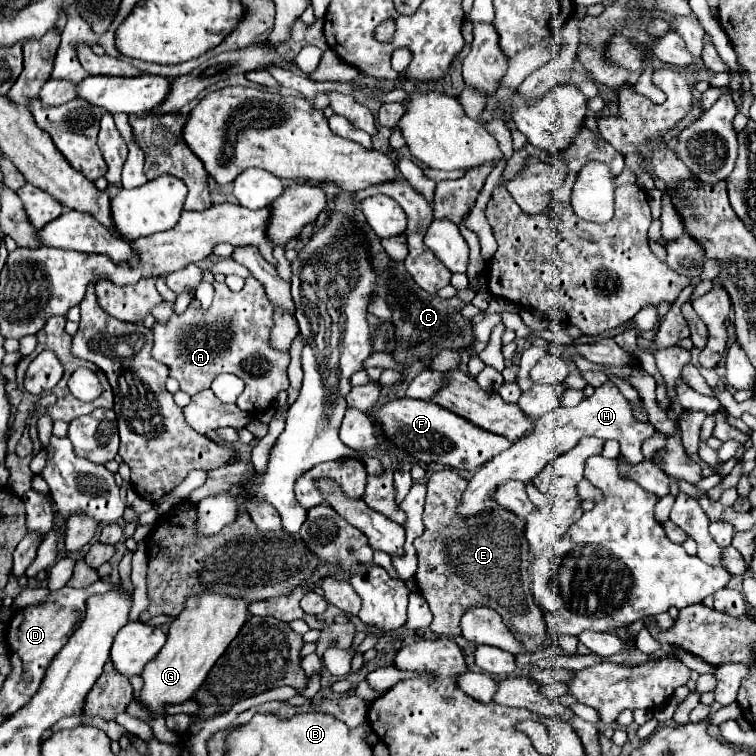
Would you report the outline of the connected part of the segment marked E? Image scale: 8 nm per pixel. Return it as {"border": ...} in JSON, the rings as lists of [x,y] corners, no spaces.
{"border":[[[453,470],[433,472],[427,482],[427,500],[423,510],[425,532],[421,538],[415,540],[415,548],[419,554],[419,570],[415,574],[415,582],[419,594],[427,600],[429,610],[433,614],[429,630],[449,638],[459,636],[461,614],[469,606],[477,606],[479,602],[479,606],[487,606],[499,612],[505,626],[509,626],[509,630],[517,634],[515,638],[521,642],[525,652],[537,652],[539,648],[543,648],[547,640],[547,630],[545,630],[545,620],[541,618],[541,610],[535,606],[529,590],[529,574],[527,574],[529,546],[525,546],[525,536],[523,536],[525,520],[517,518],[515,514],[509,514],[505,508],[497,508],[493,510],[493,514],[481,514],[481,518],[473,518],[469,526],[465,526],[465,522],[457,522],[453,518],[453,510],[457,510],[457,498],[461,498],[461,490],[467,484],[469,482],[459,478]]]}

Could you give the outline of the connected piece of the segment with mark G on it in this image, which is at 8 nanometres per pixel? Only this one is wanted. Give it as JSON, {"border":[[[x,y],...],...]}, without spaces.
{"border":[[[199,592],[199,594],[189,596],[185,600],[185,610],[171,622],[167,642],[161,648],[159,656],[151,664],[147,664],[143,670],[145,686],[141,690],[139,702],[143,702],[149,708],[149,712],[153,712],[153,714],[165,714],[165,710],[163,710],[165,704],[181,704],[181,702],[189,700],[193,696],[193,690],[197,690],[197,686],[203,682],[205,674],[209,674],[209,670],[213,668],[217,658],[227,650],[231,640],[239,634],[241,626],[247,622],[247,618],[249,618],[247,606],[249,606],[249,602],[243,598],[233,598],[233,596],[217,594],[217,592]]]}

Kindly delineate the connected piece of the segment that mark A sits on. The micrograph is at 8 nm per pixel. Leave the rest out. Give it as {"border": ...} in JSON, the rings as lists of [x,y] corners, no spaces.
{"border":[[[247,278],[241,292],[231,292],[225,282],[213,282],[213,304],[203,310],[199,300],[193,300],[183,314],[173,314],[167,322],[153,324],[153,360],[169,368],[171,378],[179,380],[181,390],[189,396],[209,388],[217,374],[229,372],[245,382],[245,390],[237,406],[251,416],[265,412],[281,390],[289,388],[287,366],[289,356],[277,354],[269,346],[273,328],[273,304],[265,298],[265,288],[255,278]]]}

